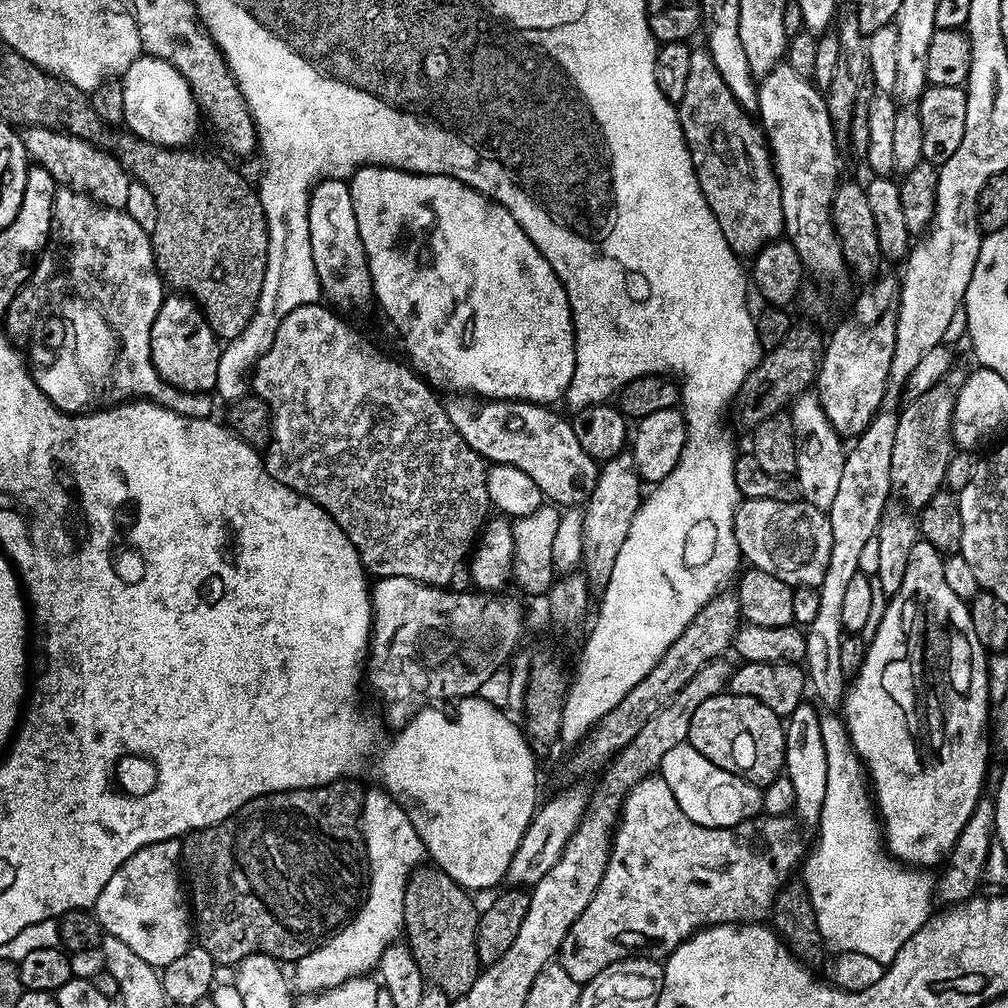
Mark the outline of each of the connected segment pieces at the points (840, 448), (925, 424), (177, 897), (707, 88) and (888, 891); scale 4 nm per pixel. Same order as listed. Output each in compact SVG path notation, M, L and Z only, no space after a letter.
M815 391L803 392L790 405L792 437L796 443L796 470L794 479L800 487L801 497L816 508L827 510L834 506L838 485L842 478L842 466L846 455L845 441L836 433L834 426L822 410Z
M941 382L926 390L918 398L908 400L905 408L899 409L898 430L894 434L894 454L890 454L890 478L893 485L904 495L904 500L912 510L919 510L938 491L941 491L946 478L946 466L954 455L952 443L952 415L954 414L954 402L956 401L957 385L949 382Z
M179 839L154 842L142 850L138 850L106 882L106 886L94 898L94 915L104 927L107 935L118 938L142 958L142 962L150 962L150 966L162 970L175 962L194 944L194 924L190 919L190 900L182 883L182 844Z
M707 50L693 51L690 58L690 78L686 78L686 90L678 101L680 125L684 131L684 140L692 156L692 165L700 183L702 194L718 222L726 242L737 254L755 254L771 240L781 239L784 232L784 215L780 184L776 180L776 169L766 151L766 140L758 127L757 121L730 94L730 86L722 82L718 66L714 66L712 55Z
M824 712L820 715L820 725L822 726L822 742L826 746L826 802L822 802L820 811L820 822L815 829L814 835L817 836L816 845L811 845L806 859L802 864L802 879L808 888L810 902L814 906L814 914L818 918L818 930L822 934L825 945L829 949L836 948L837 953L853 952L854 954L867 954L869 958L874 958L886 966L891 964L893 958L906 946L906 942L915 932L928 920L930 913L933 911L932 900L934 901L934 876L928 870L921 870L919 867L905 866L899 860L888 854L885 845L882 843L882 828L878 823L877 813L870 805L870 788L866 783L866 769L860 762L859 756L852 751L852 741L848 736L848 728L845 726L843 719L832 712Z

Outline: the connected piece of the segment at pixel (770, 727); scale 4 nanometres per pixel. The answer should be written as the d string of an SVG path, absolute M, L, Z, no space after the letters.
M721 694L706 698L694 718L690 718L687 743L698 750L714 766L722 766L730 774L740 776L751 784L765 786L774 782L786 768L785 725L769 706L753 697Z

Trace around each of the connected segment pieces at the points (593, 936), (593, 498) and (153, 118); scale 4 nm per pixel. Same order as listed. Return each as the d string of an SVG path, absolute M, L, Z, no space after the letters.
M658 774L639 780L624 797L620 819L612 837L612 853L606 874L586 910L566 934L558 953L558 963L582 986L599 972L643 954L648 958L666 958L680 943L713 924L760 922L772 911L780 888L805 859L804 832L791 815L761 814L743 820L732 828L707 828L690 822L678 806L670 786Z
M625 450L620 455L603 461L599 469L594 490L582 508L584 514L582 571L588 578L589 589L592 590L607 589L611 585L622 542L626 542L630 534L630 522L634 522L634 514L642 503L642 491L640 492L642 481L632 465L631 451Z
M141 54L124 71L124 119L131 135L160 144L164 148L179 148L189 143L188 139L196 132L198 105L192 88L170 62L157 56Z

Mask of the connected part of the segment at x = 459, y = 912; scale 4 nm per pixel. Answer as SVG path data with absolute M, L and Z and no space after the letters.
M421 866L412 873L406 886L404 899L403 935L412 950L418 970L429 985L440 988L451 998L464 996L470 986L474 986L482 965L476 953L476 931L480 921L481 909L471 900L469 889L461 888L444 871L435 866Z

